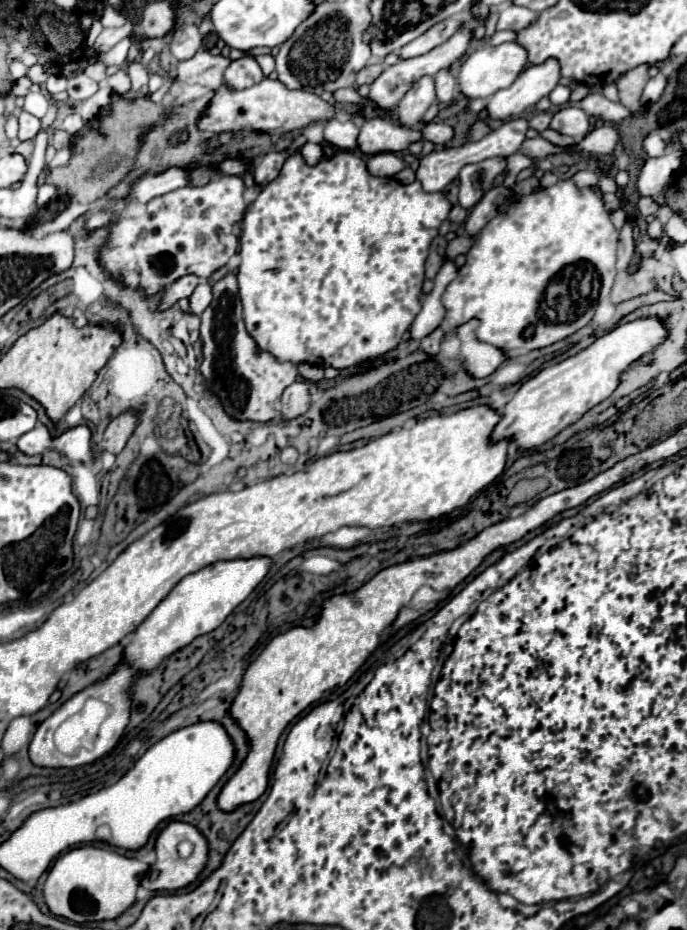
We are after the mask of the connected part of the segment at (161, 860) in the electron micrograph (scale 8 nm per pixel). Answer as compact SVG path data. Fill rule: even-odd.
M170 821L156 837L156 843L154 843L154 851L156 851L156 861L150 865L150 869L146 871L144 879L148 881L148 889L152 891L176 891L176 889L182 889L186 885L190 885L198 873L204 869L206 865L206 857L208 857L208 843L204 839L204 835L190 823L180 823L180 821ZM180 841L190 841L194 845L194 851L188 859L180 859L178 853L176 853L176 845Z

